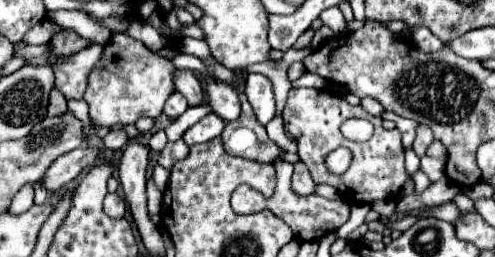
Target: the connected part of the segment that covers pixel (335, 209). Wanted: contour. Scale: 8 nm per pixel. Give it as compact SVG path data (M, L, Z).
M277 159L275 163L275 169L277 169L277 189L273 193L273 197L267 201L267 207L277 215L281 217L291 229L293 229L293 235L297 241L317 241L321 237L325 237L327 233L339 229L347 219L349 219L349 205L343 201L343 199L325 199L321 195L297 195L293 189L291 189L291 175L293 175L293 165L291 163L285 163L281 159Z

